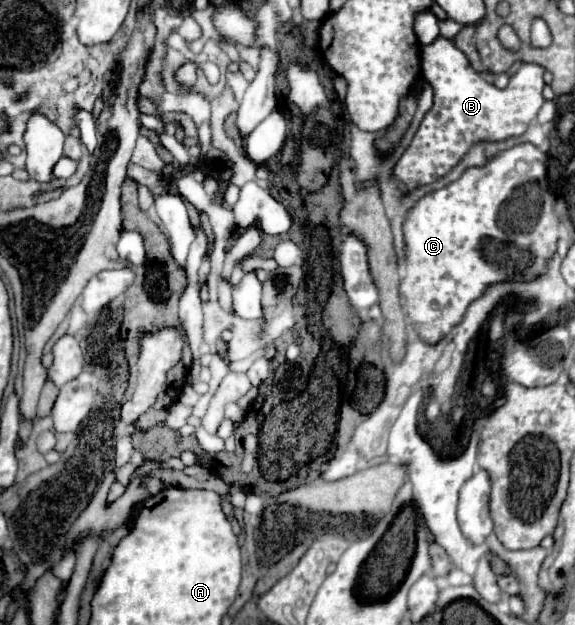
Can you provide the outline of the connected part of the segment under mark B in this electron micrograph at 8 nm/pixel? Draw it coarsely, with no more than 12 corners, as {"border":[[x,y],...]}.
{"border":[[453,40],[421,46],[435,102],[395,166],[407,188],[475,142],[521,136],[545,102],[523,62],[499,90]]}

